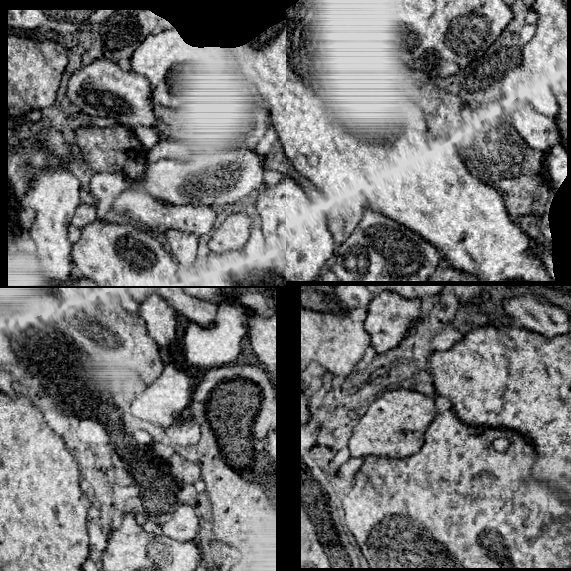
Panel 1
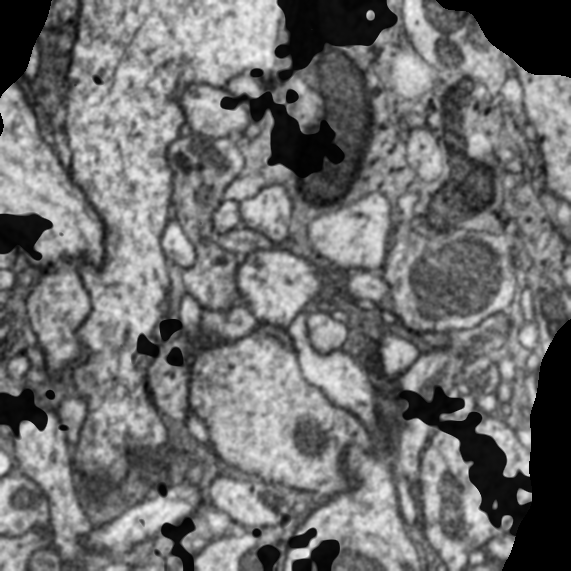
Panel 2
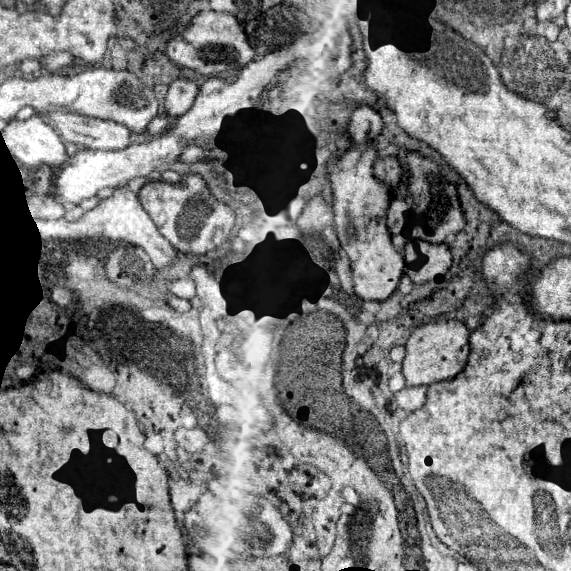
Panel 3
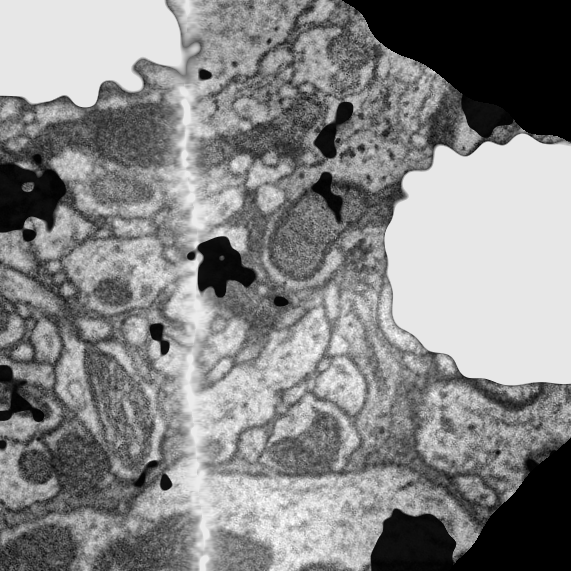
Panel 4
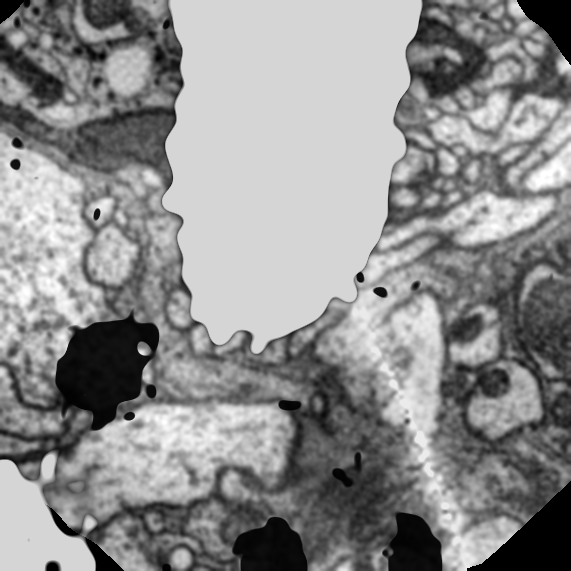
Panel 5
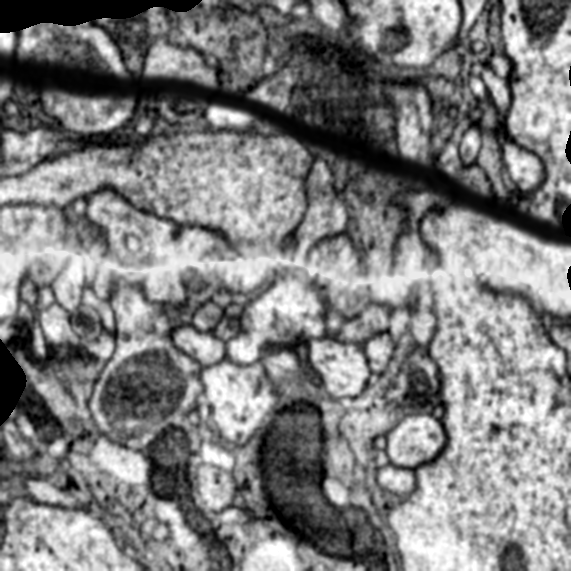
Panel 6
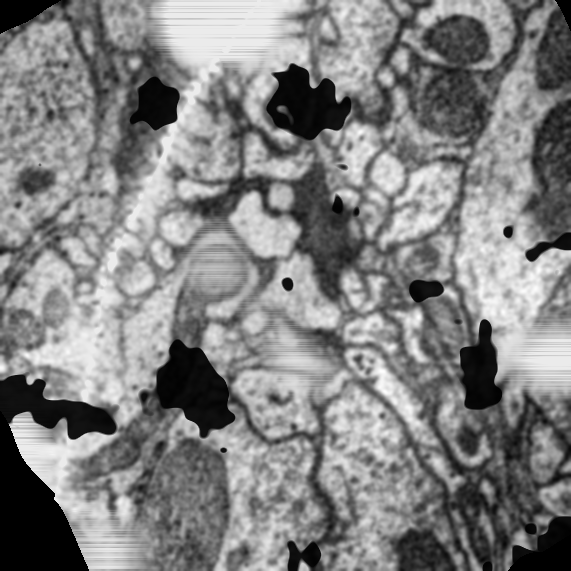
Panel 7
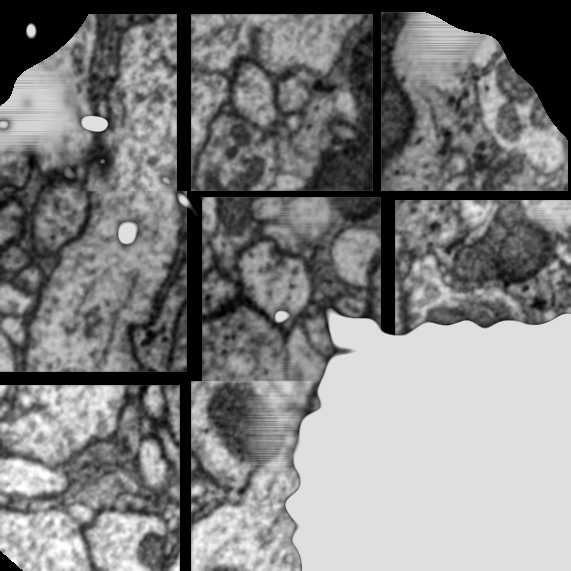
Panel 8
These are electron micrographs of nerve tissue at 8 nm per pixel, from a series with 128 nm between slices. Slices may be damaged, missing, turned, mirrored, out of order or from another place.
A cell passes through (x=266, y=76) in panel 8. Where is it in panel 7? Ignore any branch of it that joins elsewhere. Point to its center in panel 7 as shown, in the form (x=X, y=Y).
(x=277, y=404)

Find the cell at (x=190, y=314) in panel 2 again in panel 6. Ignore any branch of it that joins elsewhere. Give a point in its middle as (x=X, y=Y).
(x=326, y=217)

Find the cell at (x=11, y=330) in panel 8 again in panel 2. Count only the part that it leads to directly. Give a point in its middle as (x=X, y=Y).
(x=72, y=411)

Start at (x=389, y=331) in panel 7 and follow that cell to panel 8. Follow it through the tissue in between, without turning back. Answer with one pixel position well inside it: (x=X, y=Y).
(x=264, y=207)

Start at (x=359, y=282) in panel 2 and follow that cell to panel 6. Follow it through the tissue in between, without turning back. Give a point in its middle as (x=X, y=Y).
(x=209, y=350)

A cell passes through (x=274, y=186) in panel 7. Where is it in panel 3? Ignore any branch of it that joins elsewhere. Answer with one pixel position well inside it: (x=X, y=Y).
(x=187, y=214)

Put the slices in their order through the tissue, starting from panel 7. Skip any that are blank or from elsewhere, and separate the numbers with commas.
7, 1, 4, 3, 5, 6, 2, 8

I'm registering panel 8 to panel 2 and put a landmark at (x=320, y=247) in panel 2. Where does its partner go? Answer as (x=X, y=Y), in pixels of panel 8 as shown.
(x=342, y=267)

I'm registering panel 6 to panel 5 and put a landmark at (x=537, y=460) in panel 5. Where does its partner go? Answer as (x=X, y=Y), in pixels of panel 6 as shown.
(x=186, y=17)

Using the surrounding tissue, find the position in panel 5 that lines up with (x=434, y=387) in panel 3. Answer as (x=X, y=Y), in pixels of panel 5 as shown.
(x=91, y=231)

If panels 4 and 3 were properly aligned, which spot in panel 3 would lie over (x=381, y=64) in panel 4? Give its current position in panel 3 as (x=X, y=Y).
(x=266, y=534)

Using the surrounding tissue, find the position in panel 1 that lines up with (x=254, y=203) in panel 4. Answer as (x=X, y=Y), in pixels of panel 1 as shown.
(x=179, y=412)

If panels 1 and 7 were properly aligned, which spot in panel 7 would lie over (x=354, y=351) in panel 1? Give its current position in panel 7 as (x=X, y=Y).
(x=313, y=328)

